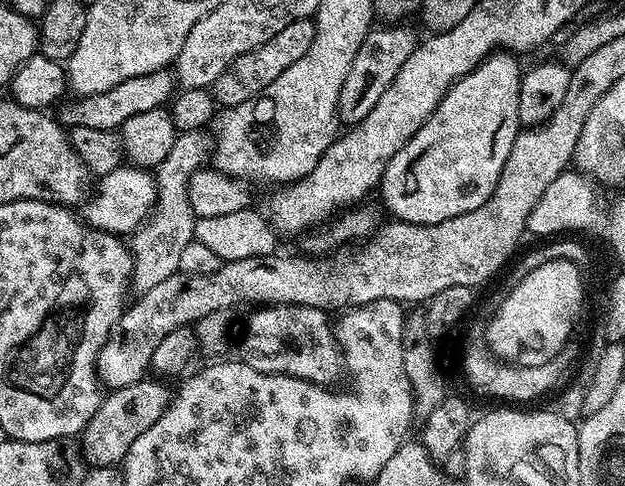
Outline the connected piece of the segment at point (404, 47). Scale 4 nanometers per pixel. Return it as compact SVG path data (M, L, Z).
M378 25L364 37L360 49L356 49L356 58L352 61L352 69L348 69L348 77L344 77L344 89L340 91L338 117L343 124L353 125L364 121L372 109L376 109L376 101L384 94L384 89L392 85L396 73L400 73L400 65L408 61L408 57L416 50L420 39L414 36L410 25Z

